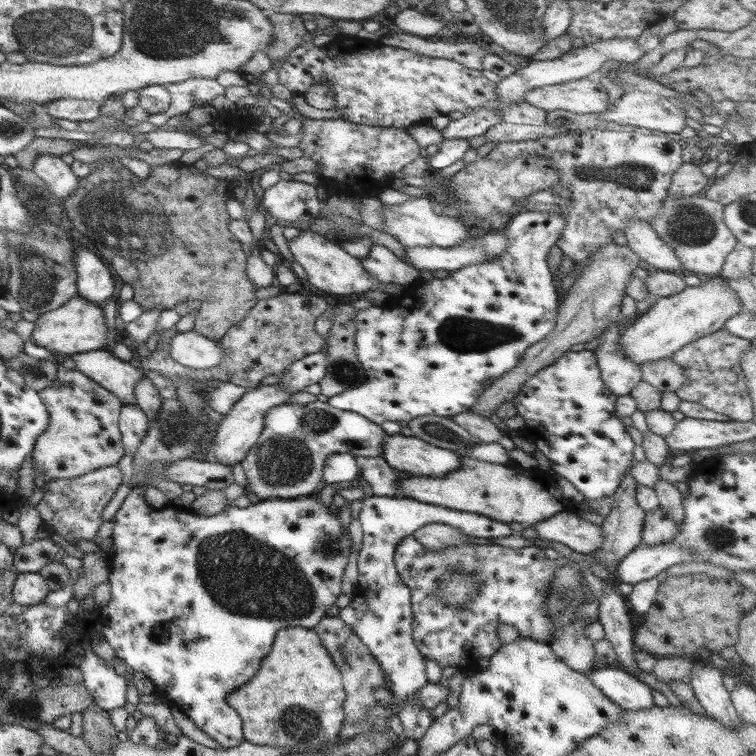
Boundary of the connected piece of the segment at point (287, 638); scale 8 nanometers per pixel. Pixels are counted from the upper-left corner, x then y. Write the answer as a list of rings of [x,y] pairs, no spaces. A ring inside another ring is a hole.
[[[299,626],[280,628],[275,634],[275,642],[271,652],[261,660],[261,668],[251,678],[232,693],[225,696],[228,705],[242,721],[243,738],[247,742],[259,746],[275,748],[307,748],[315,746],[315,750],[326,750],[335,743],[335,738],[344,725],[342,710],[344,690],[341,674],[325,648],[321,645],[317,634],[312,629]]]

